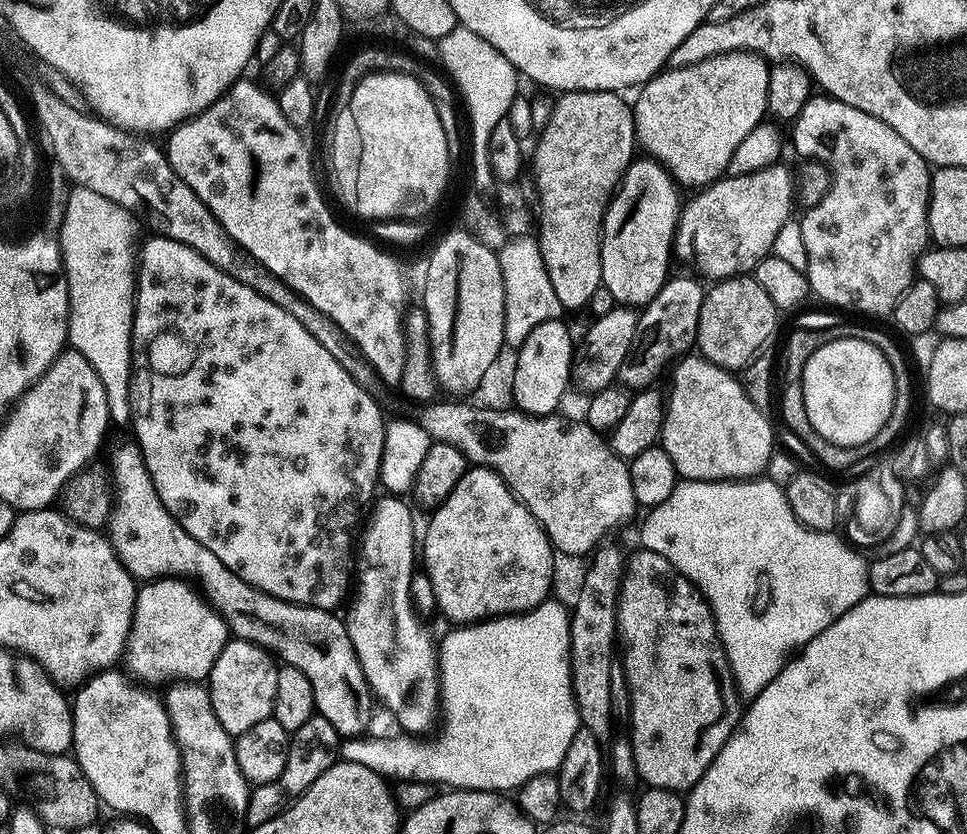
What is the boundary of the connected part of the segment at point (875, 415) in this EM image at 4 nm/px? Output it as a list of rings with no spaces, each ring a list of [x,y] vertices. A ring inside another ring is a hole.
[[[844,336],[814,350],[804,362],[801,384],[806,415],[822,438],[838,446],[853,448],[870,442],[892,413],[896,383],[883,347],[875,348],[871,339]]]

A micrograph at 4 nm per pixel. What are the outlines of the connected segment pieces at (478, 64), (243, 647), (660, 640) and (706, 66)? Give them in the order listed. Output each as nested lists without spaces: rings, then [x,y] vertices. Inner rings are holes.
[[[457,26],[450,34],[443,36],[438,41],[438,48],[440,60],[444,63],[443,71],[450,77],[455,91],[464,95],[464,104],[468,107],[467,123],[476,120],[476,131],[470,134],[470,144],[480,144],[480,148],[484,148],[484,136],[490,138],[488,128],[494,128],[492,124],[497,125],[505,120],[510,102],[514,102],[518,95],[512,89],[512,78],[518,74],[516,68],[514,65],[508,68],[510,61],[504,55],[494,50],[490,42],[463,26]]]
[[[235,638],[229,639],[222,654],[218,654],[206,681],[214,714],[218,714],[218,722],[222,722],[222,726],[233,738],[272,716],[277,686],[278,664],[273,653],[248,640]]]
[[[638,548],[625,561],[617,619],[630,698],[628,728],[632,730],[630,741],[639,779],[654,788],[691,790],[702,774],[706,774],[710,762],[730,739],[738,723],[736,684],[724,657],[712,611],[703,596],[664,555]]]
[[[739,50],[722,52],[706,57],[696,64],[669,67],[661,70],[635,93],[632,117],[636,123],[636,139],[647,155],[672,175],[677,185],[699,190],[728,171],[734,150],[742,143],[742,138],[750,134],[765,119],[768,112],[768,70],[770,64],[758,52]]]

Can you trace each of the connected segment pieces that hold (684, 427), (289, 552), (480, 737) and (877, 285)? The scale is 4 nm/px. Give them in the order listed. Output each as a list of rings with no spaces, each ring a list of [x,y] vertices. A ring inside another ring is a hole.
[[[699,354],[685,355],[671,372],[672,393],[666,396],[664,425],[660,427],[658,444],[670,454],[677,477],[686,480],[750,480],[759,477],[767,469],[774,451],[774,431],[771,421],[747,396],[741,381],[729,369],[711,364]]]
[[[156,234],[153,237],[153,240],[148,241],[145,246],[143,243],[138,254],[136,313],[132,319],[132,385],[128,391],[128,405],[132,407],[130,425],[132,424],[133,430],[136,431],[134,440],[140,446],[140,453],[146,462],[146,470],[150,470],[154,490],[160,496],[162,506],[166,506],[168,513],[184,527],[186,534],[190,534],[190,538],[202,542],[202,546],[206,546],[206,550],[210,550],[210,554],[214,554],[214,558],[218,558],[218,562],[222,562],[231,572],[238,574],[238,578],[242,578],[242,582],[246,582],[279,600],[289,600],[291,604],[310,604],[313,608],[329,610],[339,609],[339,604],[341,603],[341,607],[345,603],[354,584],[354,536],[352,540],[352,531],[355,530],[356,523],[358,523],[358,528],[362,520],[362,513],[373,503],[380,479],[386,416],[380,413],[380,408],[376,405],[375,399],[377,397],[371,392],[362,390],[362,386],[358,386],[358,382],[354,382],[354,378],[350,378],[350,374],[346,374],[346,370],[342,370],[340,363],[308,333],[306,326],[302,326],[302,322],[298,322],[298,318],[294,318],[294,314],[286,314],[286,310],[282,310],[282,306],[274,306],[274,302],[270,302],[270,298],[262,298],[262,294],[258,294],[258,290],[238,282],[238,278],[230,278],[230,274],[218,270],[218,266],[214,266],[214,262],[202,258],[202,254],[198,254],[198,250],[194,250],[177,240],[171,240],[170,237],[163,234]]]
[[[549,598],[523,614],[498,616],[467,626],[453,627],[453,632],[438,644],[438,708],[442,718],[444,714],[440,733],[433,740],[423,740],[420,734],[372,736],[369,740],[348,738],[341,743],[340,756],[362,766],[370,766],[370,770],[393,781],[404,780],[425,786],[444,784],[440,786],[452,790],[501,794],[519,789],[521,784],[539,772],[559,769],[570,741],[582,727],[572,689],[571,625],[569,609],[563,608],[555,598]]]
[[[813,94],[809,96],[806,103],[802,106],[802,110],[791,121],[791,124],[792,144],[796,147],[797,154],[804,156],[800,158],[823,161],[823,163],[828,165],[828,174],[832,178],[828,187],[828,193],[822,198],[822,202],[818,202],[818,206],[807,209],[803,213],[805,216],[801,215],[799,217],[802,237],[806,246],[806,258],[808,259],[806,275],[811,295],[813,297],[817,296],[820,300],[825,300],[823,302],[825,305],[831,306],[836,310],[853,308],[854,311],[865,312],[868,316],[887,317],[896,308],[896,304],[902,298],[902,294],[911,286],[918,272],[918,261],[930,244],[928,234],[928,195],[932,189],[930,165],[927,160],[920,157],[918,150],[914,150],[914,146],[910,146],[910,142],[906,142],[906,138],[902,138],[894,130],[890,130],[890,126],[886,126],[886,122],[874,118],[874,114],[866,114],[866,110],[858,110],[854,106],[850,106],[841,100],[835,100],[833,96],[827,94]]]

